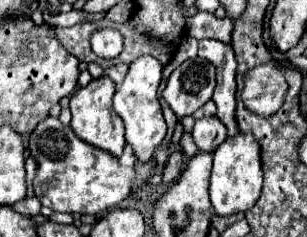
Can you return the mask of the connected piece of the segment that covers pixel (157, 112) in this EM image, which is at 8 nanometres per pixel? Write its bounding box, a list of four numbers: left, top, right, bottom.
[113,58,167,162]

